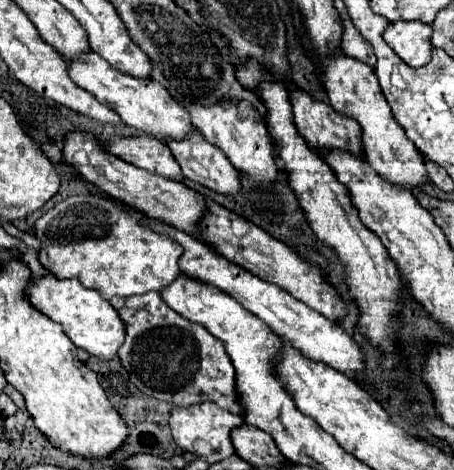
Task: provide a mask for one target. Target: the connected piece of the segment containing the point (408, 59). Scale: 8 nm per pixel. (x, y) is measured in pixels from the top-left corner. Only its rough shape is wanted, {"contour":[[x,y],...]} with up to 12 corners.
{"contour":[[392,22],[386,44],[410,66],[430,62],[430,24]]}

